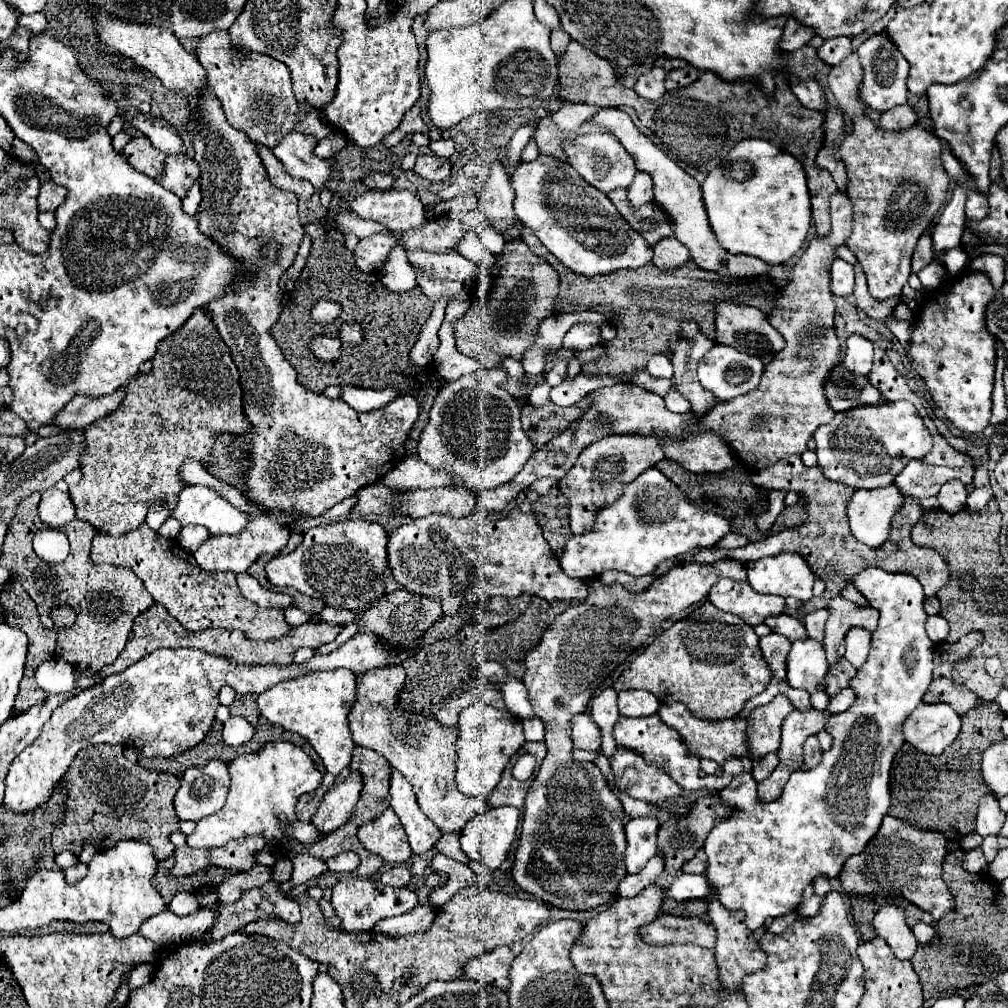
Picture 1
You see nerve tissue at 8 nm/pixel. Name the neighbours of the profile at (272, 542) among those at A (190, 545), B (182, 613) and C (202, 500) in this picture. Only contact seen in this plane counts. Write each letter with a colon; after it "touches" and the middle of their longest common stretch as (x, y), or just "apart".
A: touches (203, 543)
B: touches (208, 570)
C: touches (234, 534)

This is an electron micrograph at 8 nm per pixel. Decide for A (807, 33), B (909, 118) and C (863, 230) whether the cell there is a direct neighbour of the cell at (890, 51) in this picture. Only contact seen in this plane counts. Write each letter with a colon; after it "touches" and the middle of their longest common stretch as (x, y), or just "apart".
A: apart
B: touches (895, 105)
C: touches (862, 80)

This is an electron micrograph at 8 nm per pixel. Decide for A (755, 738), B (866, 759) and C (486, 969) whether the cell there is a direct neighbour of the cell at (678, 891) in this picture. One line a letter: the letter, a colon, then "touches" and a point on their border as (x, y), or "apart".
A: apart
B: touches (707, 880)
C: apart

